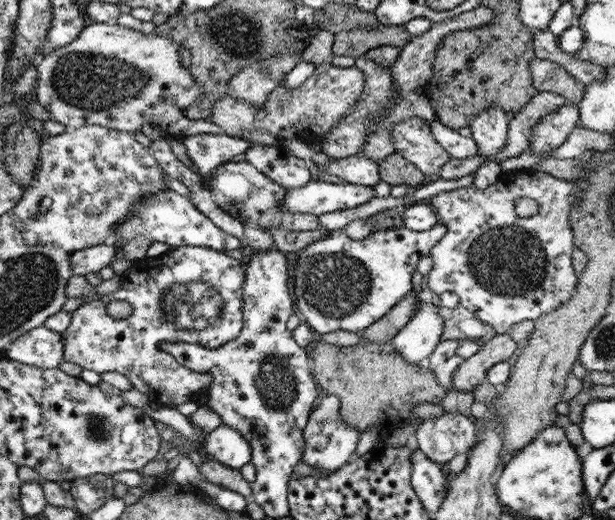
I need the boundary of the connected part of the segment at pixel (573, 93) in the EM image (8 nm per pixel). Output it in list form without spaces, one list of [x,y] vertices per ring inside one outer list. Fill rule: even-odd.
[[[535,57],[530,63],[530,73],[537,92],[552,92],[577,107],[584,98],[586,87],[575,80],[562,65]]]

